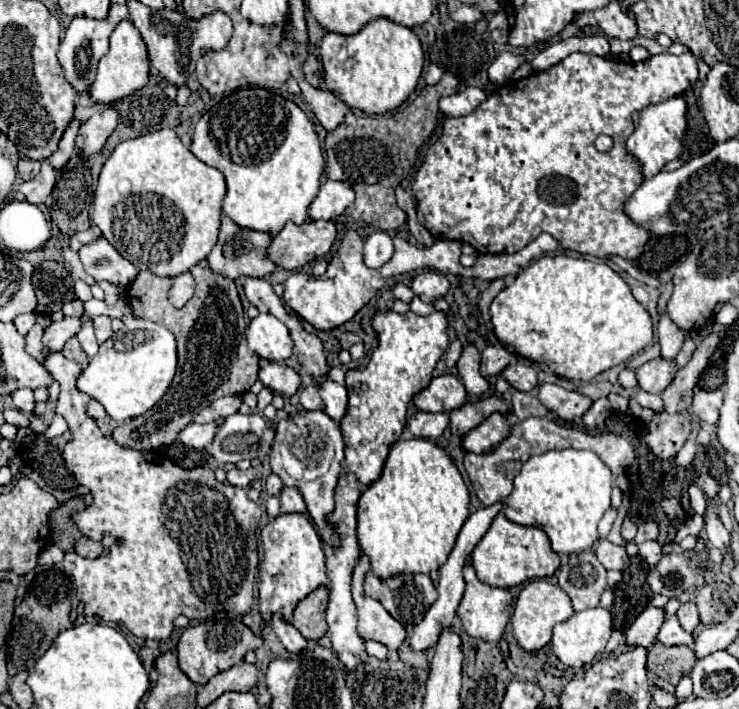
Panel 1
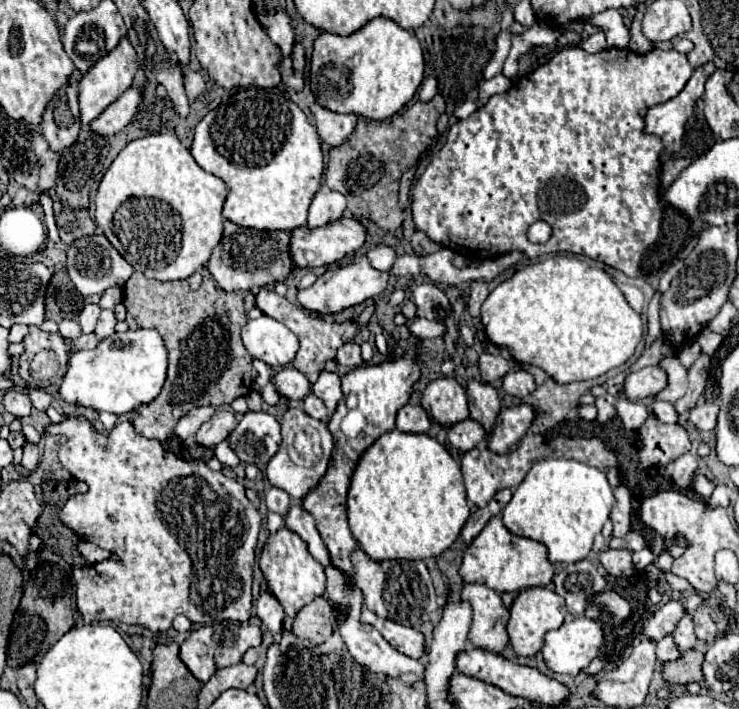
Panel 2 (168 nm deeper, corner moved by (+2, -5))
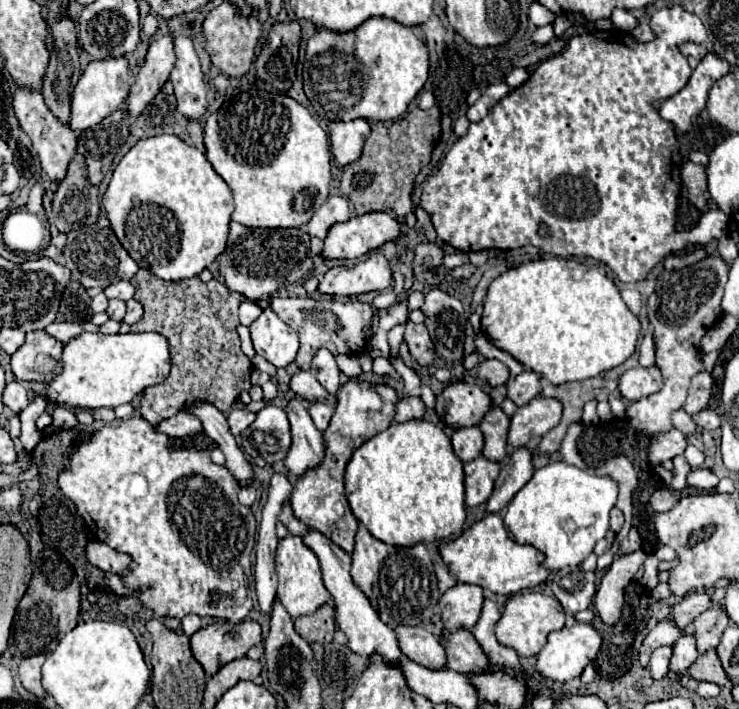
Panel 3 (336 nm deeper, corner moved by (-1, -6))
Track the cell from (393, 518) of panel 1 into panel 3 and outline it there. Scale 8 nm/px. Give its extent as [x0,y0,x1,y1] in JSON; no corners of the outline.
[344,420,466,546]

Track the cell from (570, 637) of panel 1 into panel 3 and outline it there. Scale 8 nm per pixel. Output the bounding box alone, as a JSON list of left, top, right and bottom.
[536,622,602,684]

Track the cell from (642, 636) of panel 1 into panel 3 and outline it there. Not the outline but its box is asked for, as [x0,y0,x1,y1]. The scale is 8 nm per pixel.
[672,594,712,628]

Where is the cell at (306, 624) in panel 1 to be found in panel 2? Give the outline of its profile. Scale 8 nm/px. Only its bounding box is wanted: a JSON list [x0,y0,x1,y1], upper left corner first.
[293,597,333,645]

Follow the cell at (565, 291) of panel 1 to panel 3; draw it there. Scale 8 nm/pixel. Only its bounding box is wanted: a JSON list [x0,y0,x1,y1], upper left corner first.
[482,258,640,386]

